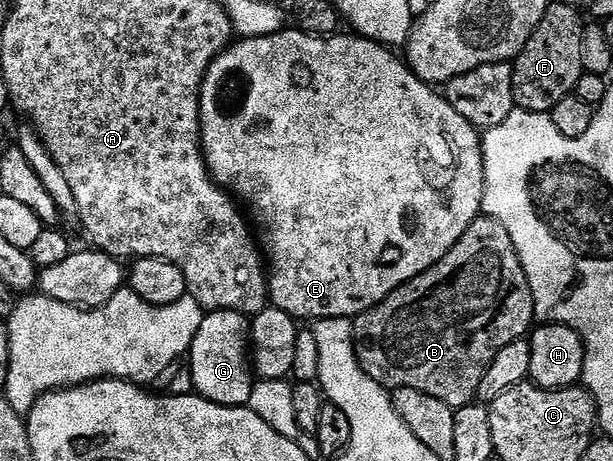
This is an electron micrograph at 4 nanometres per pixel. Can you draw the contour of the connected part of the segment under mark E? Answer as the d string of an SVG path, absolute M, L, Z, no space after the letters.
M286 28L271 36L241 38L226 46L225 51L214 58L201 85L201 148L205 167L222 190L240 199L243 206L245 201L244 209L255 227L260 249L267 252L269 301L298 320L352 320L367 312L395 292L395 288L434 266L483 214L485 173L482 135L478 127L463 120L463 116L451 108L444 93L437 91L436 94L430 83L416 78L408 65L393 55L396 53L390 47L360 36L341 37L316 38L296 28Z

